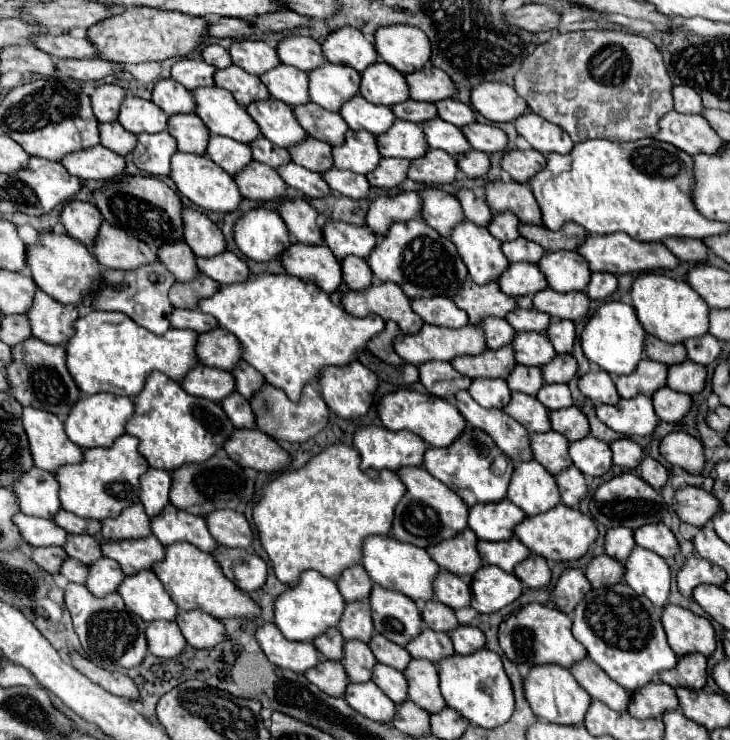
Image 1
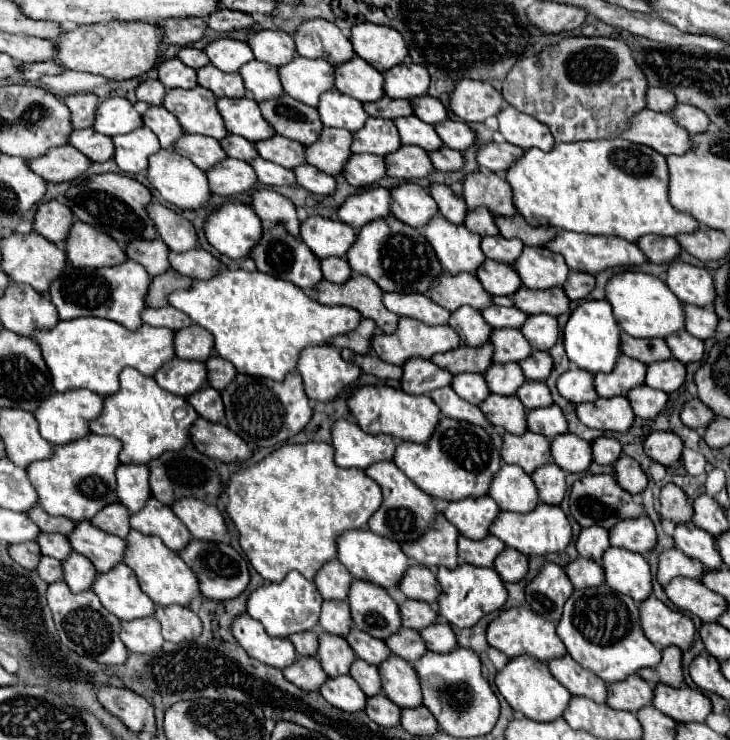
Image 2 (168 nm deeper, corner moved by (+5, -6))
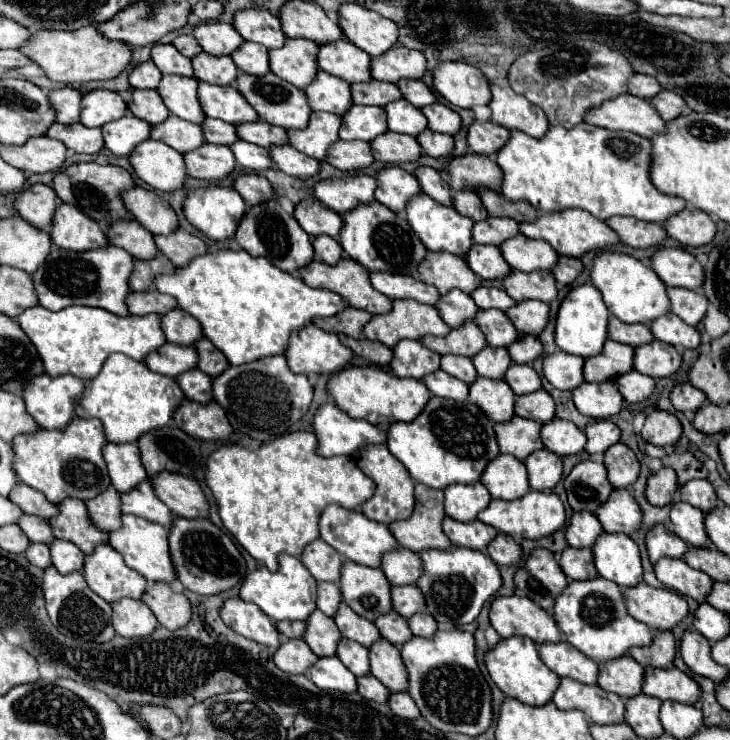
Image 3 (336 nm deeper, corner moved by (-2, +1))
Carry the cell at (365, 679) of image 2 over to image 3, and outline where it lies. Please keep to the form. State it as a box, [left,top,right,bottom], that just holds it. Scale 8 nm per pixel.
[336,639,370,677]

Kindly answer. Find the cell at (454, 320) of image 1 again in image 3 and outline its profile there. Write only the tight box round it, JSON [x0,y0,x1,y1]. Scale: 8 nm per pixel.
[370,273,440,305]

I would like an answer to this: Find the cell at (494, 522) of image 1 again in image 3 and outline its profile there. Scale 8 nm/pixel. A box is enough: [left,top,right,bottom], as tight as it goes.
[444,481,490,521]

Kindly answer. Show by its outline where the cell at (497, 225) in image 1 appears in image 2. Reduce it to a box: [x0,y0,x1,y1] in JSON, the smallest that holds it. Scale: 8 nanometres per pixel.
[465,208,499,238]

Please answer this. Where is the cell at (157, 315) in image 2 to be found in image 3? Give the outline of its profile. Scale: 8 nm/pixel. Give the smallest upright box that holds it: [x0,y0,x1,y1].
[128,291,176,315]

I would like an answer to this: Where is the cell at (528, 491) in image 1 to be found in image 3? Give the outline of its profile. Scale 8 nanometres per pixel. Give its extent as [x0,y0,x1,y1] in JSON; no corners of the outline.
[480,455,530,499]

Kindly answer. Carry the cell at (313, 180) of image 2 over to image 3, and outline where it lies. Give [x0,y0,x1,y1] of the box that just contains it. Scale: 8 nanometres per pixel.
[268,145,318,177]

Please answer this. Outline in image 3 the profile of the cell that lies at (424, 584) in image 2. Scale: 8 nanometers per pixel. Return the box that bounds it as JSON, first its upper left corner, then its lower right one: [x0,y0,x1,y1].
[380,547,424,585]

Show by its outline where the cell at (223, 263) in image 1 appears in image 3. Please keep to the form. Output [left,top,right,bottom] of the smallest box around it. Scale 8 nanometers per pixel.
[154,227,206,267]

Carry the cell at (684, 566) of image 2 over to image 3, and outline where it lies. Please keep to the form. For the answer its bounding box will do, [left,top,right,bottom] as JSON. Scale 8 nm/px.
[646,523,688,563]

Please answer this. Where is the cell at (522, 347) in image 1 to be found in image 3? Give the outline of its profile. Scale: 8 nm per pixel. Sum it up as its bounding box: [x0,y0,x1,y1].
[474,309,518,347]

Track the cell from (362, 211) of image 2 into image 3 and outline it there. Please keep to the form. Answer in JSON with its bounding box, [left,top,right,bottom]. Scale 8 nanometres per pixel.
[314,175,376,213]

